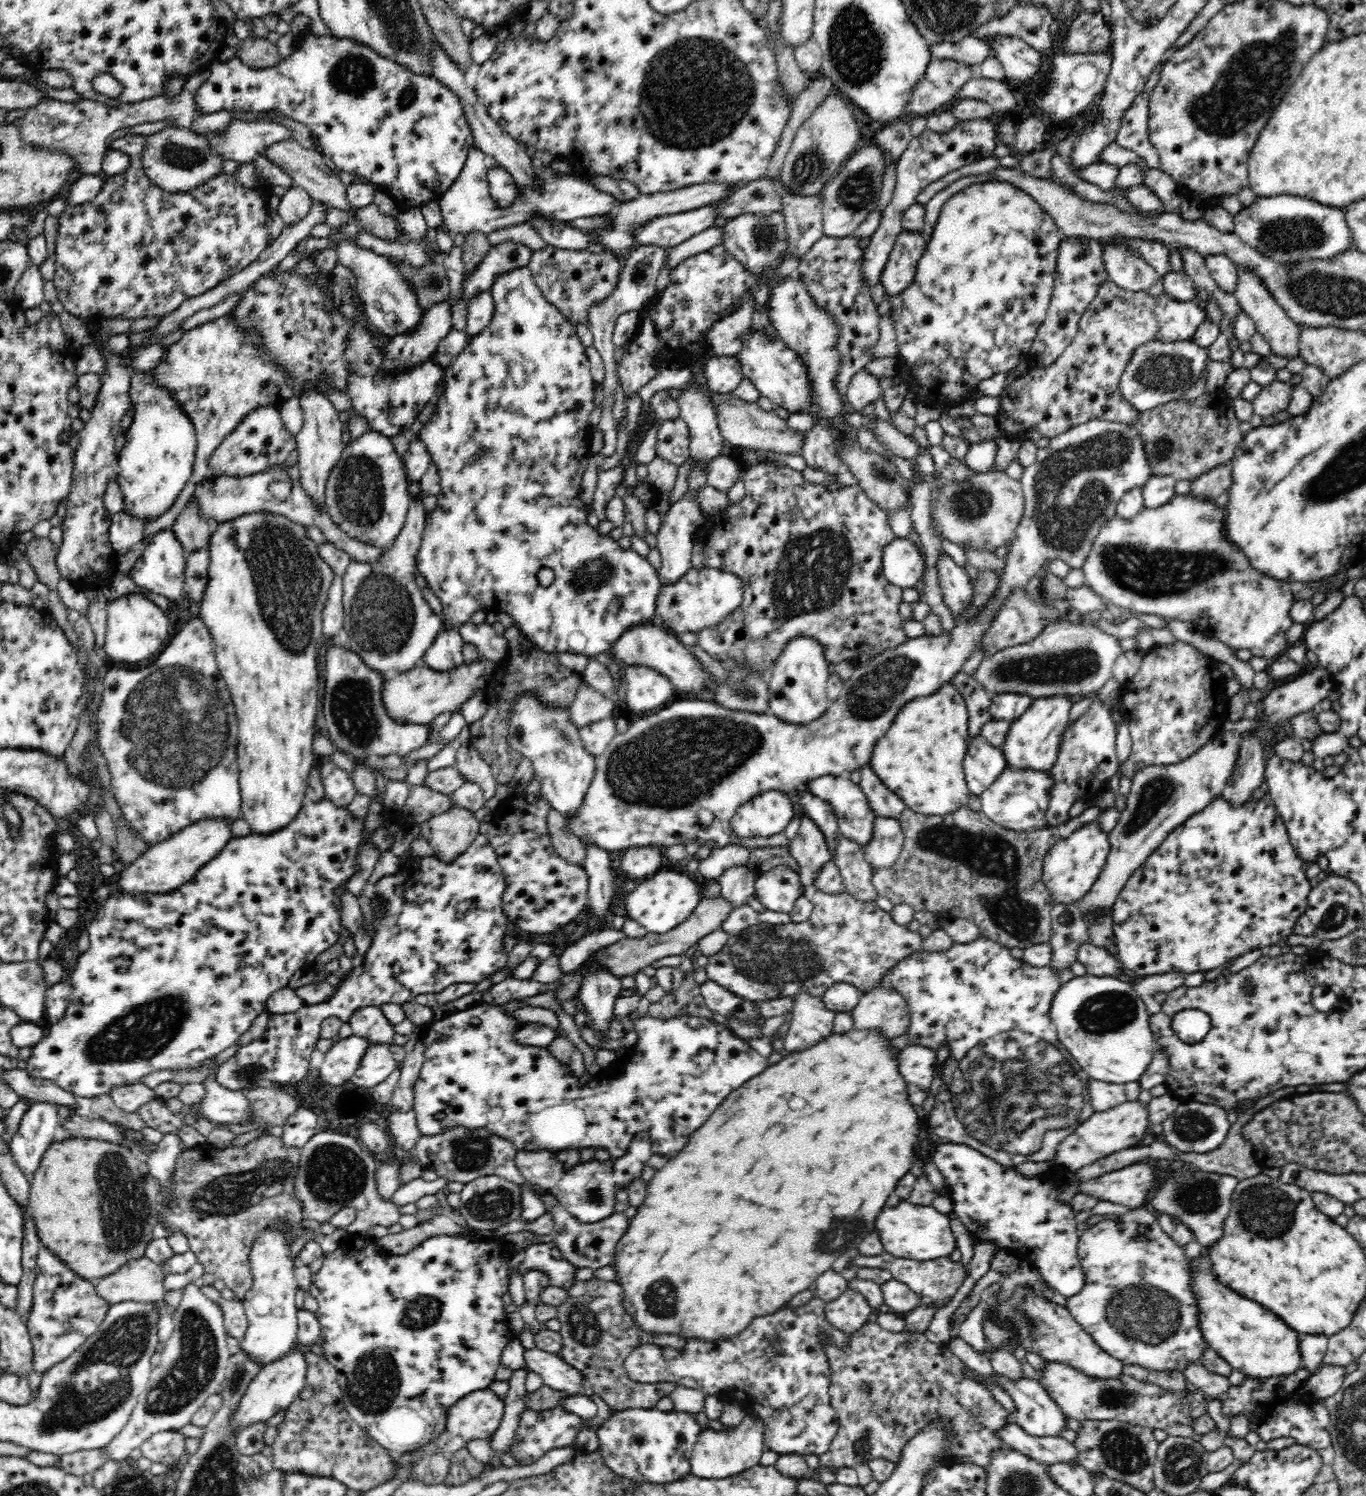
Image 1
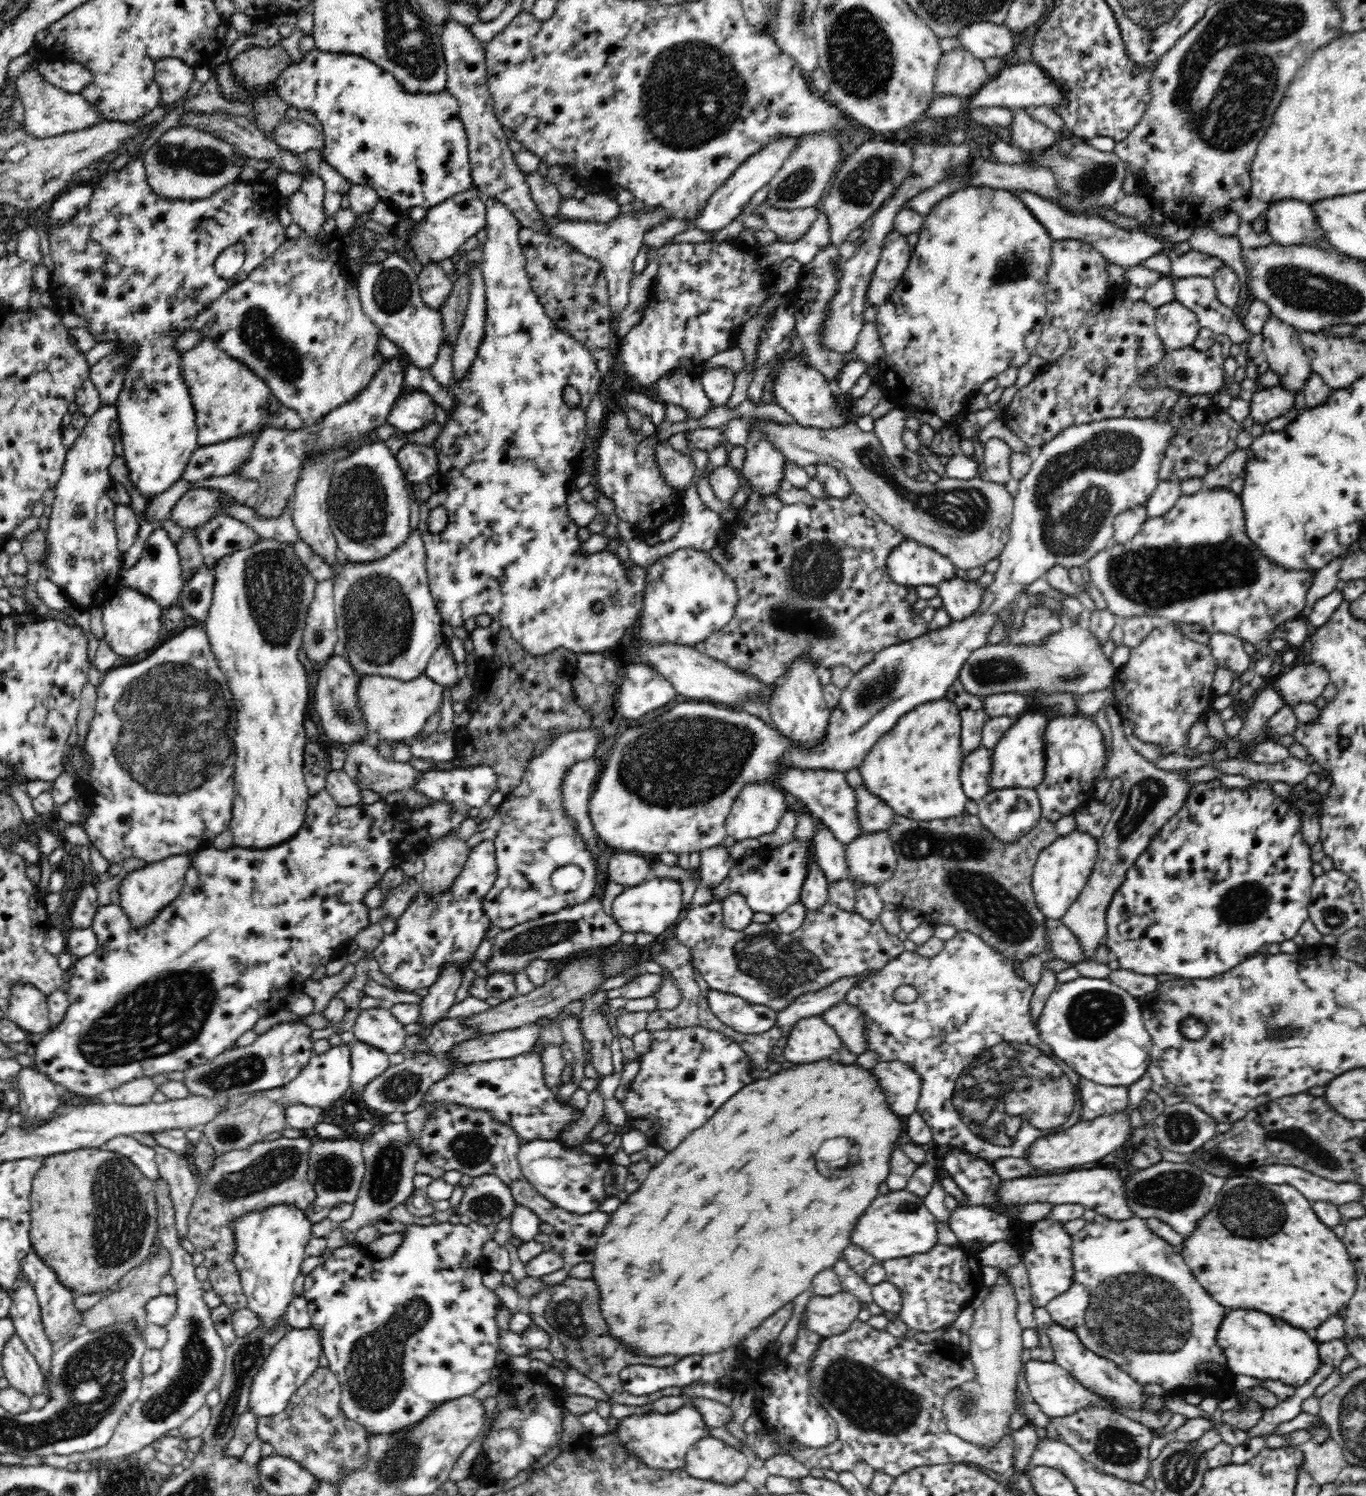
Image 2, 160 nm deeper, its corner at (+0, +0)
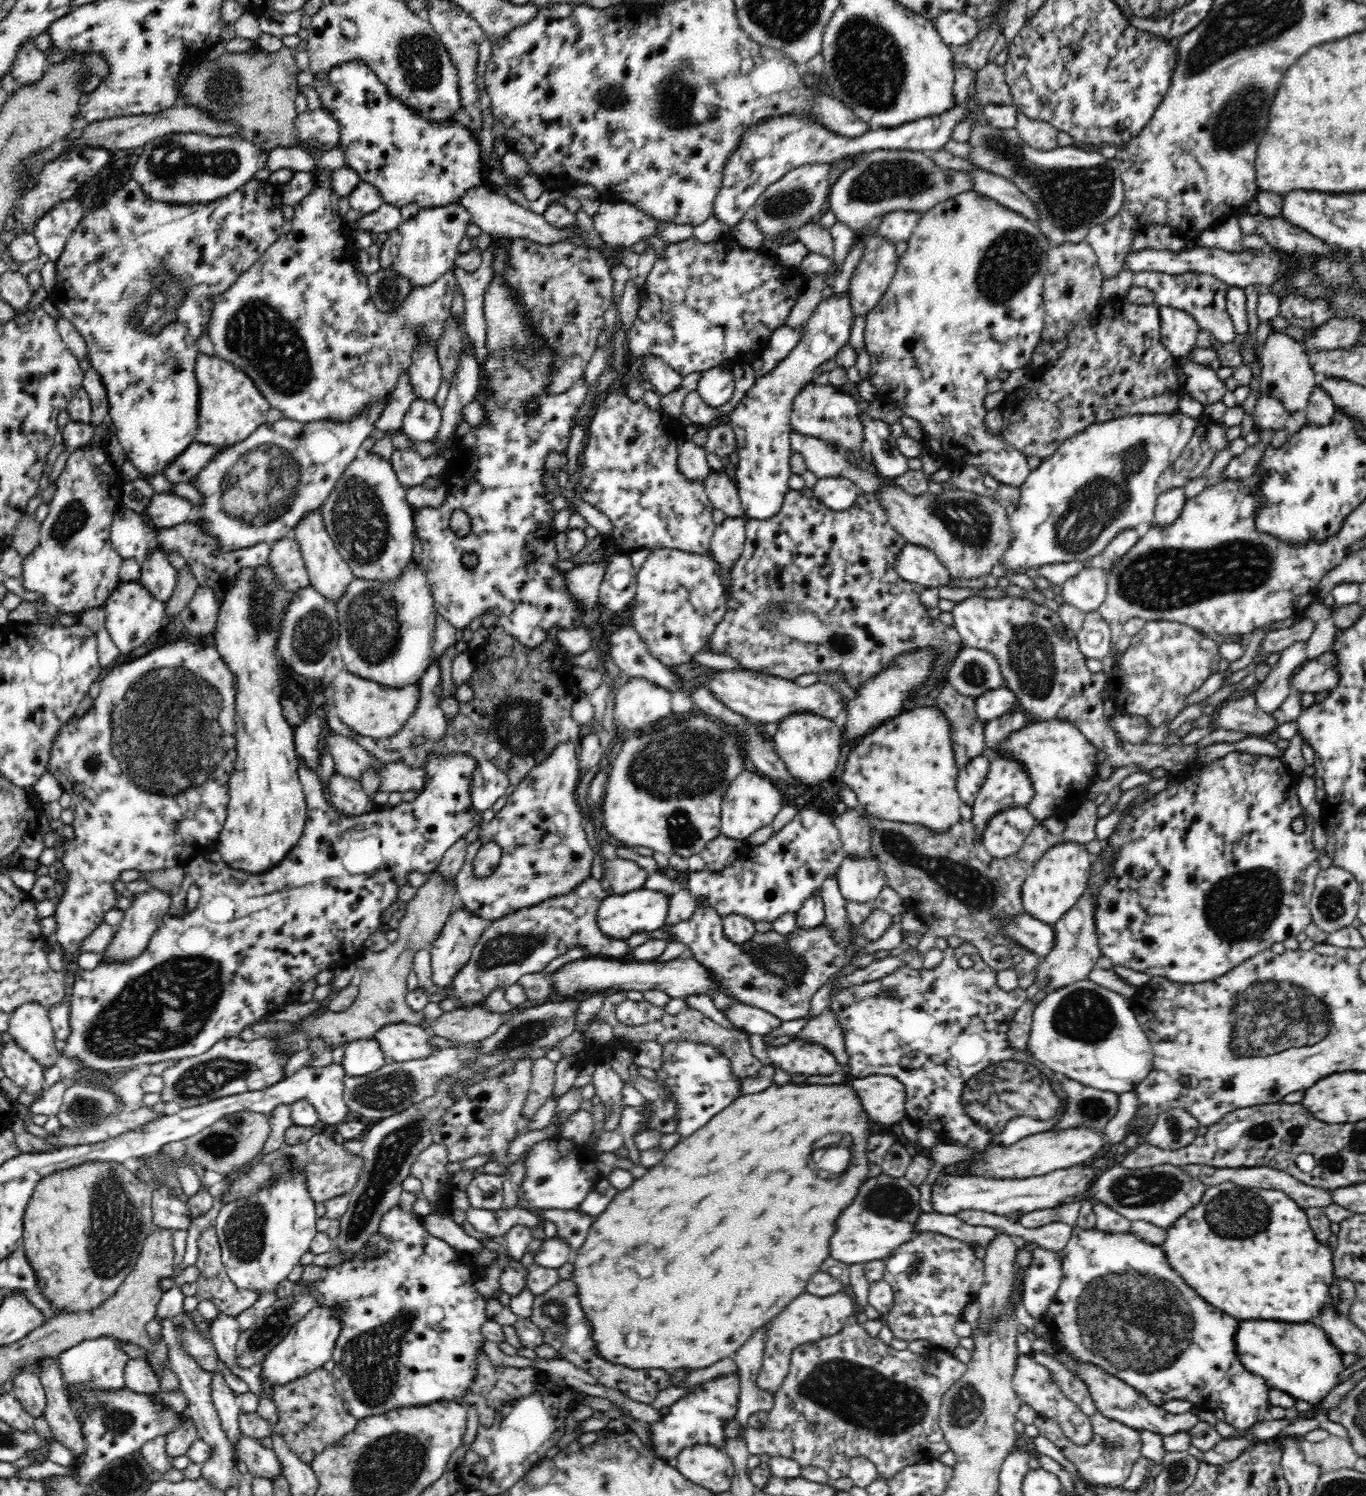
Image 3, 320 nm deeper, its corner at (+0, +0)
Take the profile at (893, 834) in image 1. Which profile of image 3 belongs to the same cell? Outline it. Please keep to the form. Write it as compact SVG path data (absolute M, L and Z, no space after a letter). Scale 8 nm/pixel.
M845 855L836 877L846 902L872 902L886 887L884 873L878 869L878 861L874 856L858 859Z

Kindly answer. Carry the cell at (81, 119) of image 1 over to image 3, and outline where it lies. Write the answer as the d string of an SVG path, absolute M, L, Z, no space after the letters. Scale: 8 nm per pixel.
M34 38L20 44L14 64L10 68L18 86L36 82L44 75L44 68L48 66L47 55L47 52L36 47Z

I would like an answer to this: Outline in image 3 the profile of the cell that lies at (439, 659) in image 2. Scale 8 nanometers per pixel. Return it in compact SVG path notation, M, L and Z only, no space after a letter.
M432 664L418 681L419 702L416 711L406 720L406 724L396 734L377 739L378 746L388 752L404 752L415 746L423 736L428 740L438 740L446 732L445 713L439 707L434 692L440 682L440 669Z

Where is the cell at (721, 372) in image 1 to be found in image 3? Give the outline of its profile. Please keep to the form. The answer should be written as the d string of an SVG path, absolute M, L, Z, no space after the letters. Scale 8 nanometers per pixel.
M717 366L700 373L696 393L712 408L724 406L734 394L734 375L724 366Z

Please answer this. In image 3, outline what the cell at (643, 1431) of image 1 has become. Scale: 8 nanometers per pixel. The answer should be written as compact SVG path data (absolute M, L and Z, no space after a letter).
M736 1372L718 1376L714 1380L702 1382L688 1389L688 1392L670 1406L670 1412L657 1423L649 1425L649 1435L657 1444L659 1452L669 1463L675 1462L677 1454L690 1445L710 1444L721 1447L725 1444L725 1426L734 1420L737 1413L737 1402L741 1393L740 1379Z

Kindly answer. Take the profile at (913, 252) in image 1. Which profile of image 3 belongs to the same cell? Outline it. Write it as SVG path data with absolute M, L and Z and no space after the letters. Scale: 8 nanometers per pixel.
M862 235L858 237L856 242L860 240L863 244L863 255L855 266L849 280L848 297L850 297L850 307L854 316L864 316L867 312L873 309L873 306L880 300L882 294L886 292L896 272L899 258L894 249L894 243L889 243L888 240L871 235L864 238Z

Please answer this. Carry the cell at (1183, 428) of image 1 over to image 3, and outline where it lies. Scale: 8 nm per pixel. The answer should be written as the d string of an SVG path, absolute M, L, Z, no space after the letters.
M1202 413L1198 418L1199 425L1196 427L1192 438L1189 440L1187 447L1183 453L1160 475L1157 483L1158 492L1163 493L1171 488L1183 488L1193 478L1202 476L1204 470L1208 468L1214 455L1222 448L1228 448L1226 437L1224 437L1224 430L1226 426L1220 422L1215 422L1210 419L1210 416Z

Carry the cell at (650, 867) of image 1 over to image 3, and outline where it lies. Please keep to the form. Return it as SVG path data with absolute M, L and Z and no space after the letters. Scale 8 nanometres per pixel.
M602 842L605 862L605 878L610 883L614 895L642 889L649 872L638 866L637 862L618 857L614 852L614 842Z

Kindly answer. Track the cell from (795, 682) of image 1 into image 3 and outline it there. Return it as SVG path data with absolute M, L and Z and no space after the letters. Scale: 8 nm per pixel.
M796 713L783 718L778 723L778 731L772 740L778 757L786 765L793 782L808 788L831 779L844 745L843 729L838 729L834 721L812 713Z

